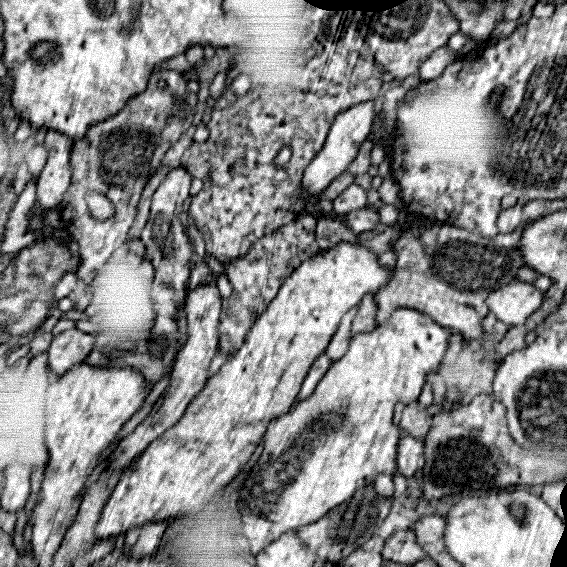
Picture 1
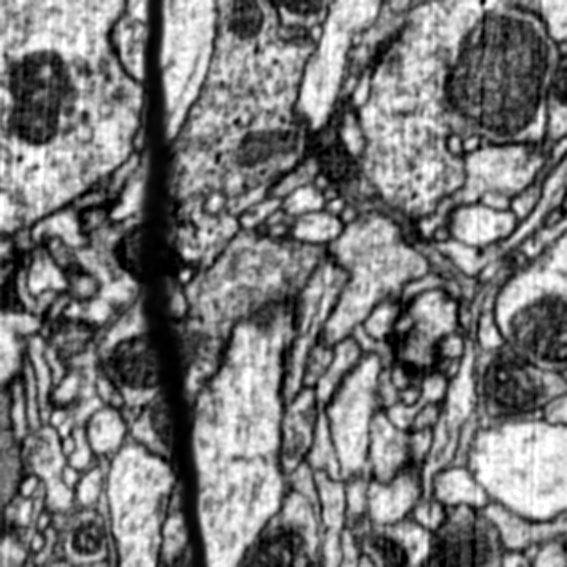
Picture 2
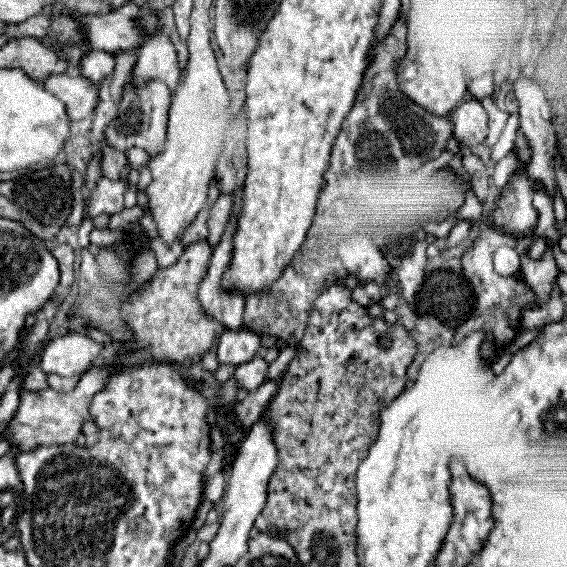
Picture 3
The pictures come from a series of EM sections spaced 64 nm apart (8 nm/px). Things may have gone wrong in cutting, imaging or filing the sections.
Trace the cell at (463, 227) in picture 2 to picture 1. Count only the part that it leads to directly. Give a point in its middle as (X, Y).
(515, 301)

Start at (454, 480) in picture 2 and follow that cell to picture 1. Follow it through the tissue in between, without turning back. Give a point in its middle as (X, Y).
(429, 533)

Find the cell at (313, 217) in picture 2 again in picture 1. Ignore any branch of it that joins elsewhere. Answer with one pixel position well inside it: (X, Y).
(366, 220)

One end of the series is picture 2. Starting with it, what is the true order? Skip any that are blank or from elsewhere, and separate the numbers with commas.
2, 3, 1

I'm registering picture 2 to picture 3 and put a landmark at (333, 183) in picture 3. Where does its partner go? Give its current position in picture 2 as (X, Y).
(192, 382)

